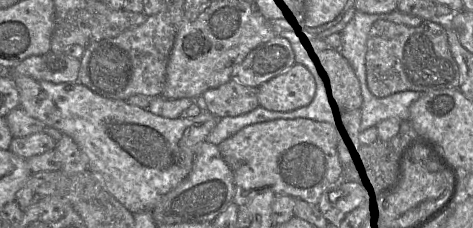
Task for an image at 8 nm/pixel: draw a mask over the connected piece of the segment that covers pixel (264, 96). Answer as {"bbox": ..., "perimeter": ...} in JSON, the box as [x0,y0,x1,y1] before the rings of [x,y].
{"bbox":[257,65,315,112],"perimeter":[[[294,65],[288,72],[281,74],[257,88],[259,107],[272,112],[290,112],[308,106],[314,99],[315,87],[310,69]]]}

